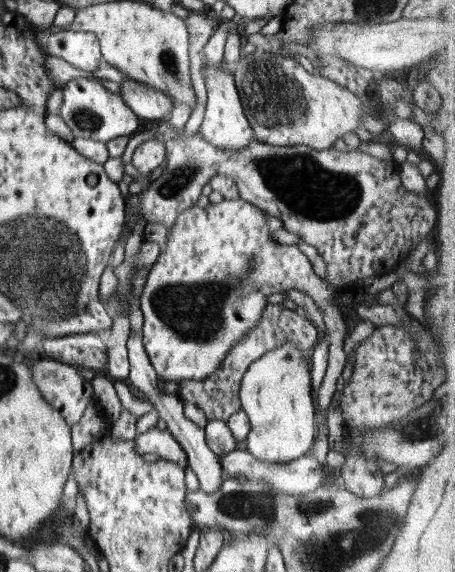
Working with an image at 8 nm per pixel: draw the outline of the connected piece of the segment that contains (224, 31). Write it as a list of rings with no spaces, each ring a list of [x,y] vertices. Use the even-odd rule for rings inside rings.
[[[227,23],[218,25],[209,41],[204,45],[200,54],[203,58],[203,79],[205,80],[206,92],[208,93],[208,102],[206,102],[206,111],[204,120],[201,124],[199,132],[208,139],[212,145],[222,147],[222,149],[242,149],[248,147],[248,141],[255,136],[240,99],[240,94],[237,92],[233,73],[223,70],[222,62],[224,62],[224,45],[226,45],[227,34],[229,33]]]

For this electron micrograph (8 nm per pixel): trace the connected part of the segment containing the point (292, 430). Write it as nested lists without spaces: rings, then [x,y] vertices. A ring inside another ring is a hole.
[[[288,342],[276,347],[276,350],[269,350],[247,368],[239,390],[241,409],[246,412],[251,424],[246,441],[241,445],[244,451],[257,460],[279,464],[312,453],[317,437],[317,425],[314,422],[315,408],[310,376],[306,353]]]

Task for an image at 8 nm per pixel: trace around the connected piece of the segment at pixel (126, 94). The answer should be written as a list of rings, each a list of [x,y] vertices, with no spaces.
[[[130,78],[120,83],[119,96],[134,114],[148,120],[164,118],[175,105],[166,94]]]

